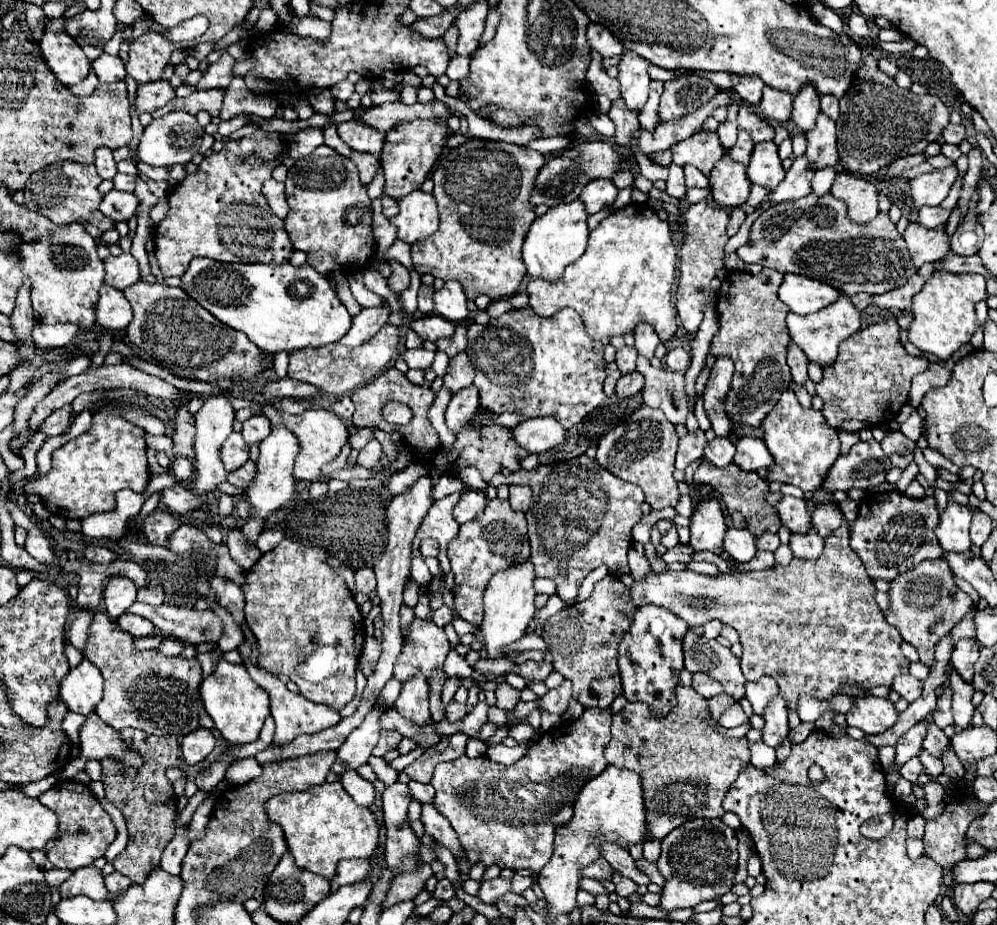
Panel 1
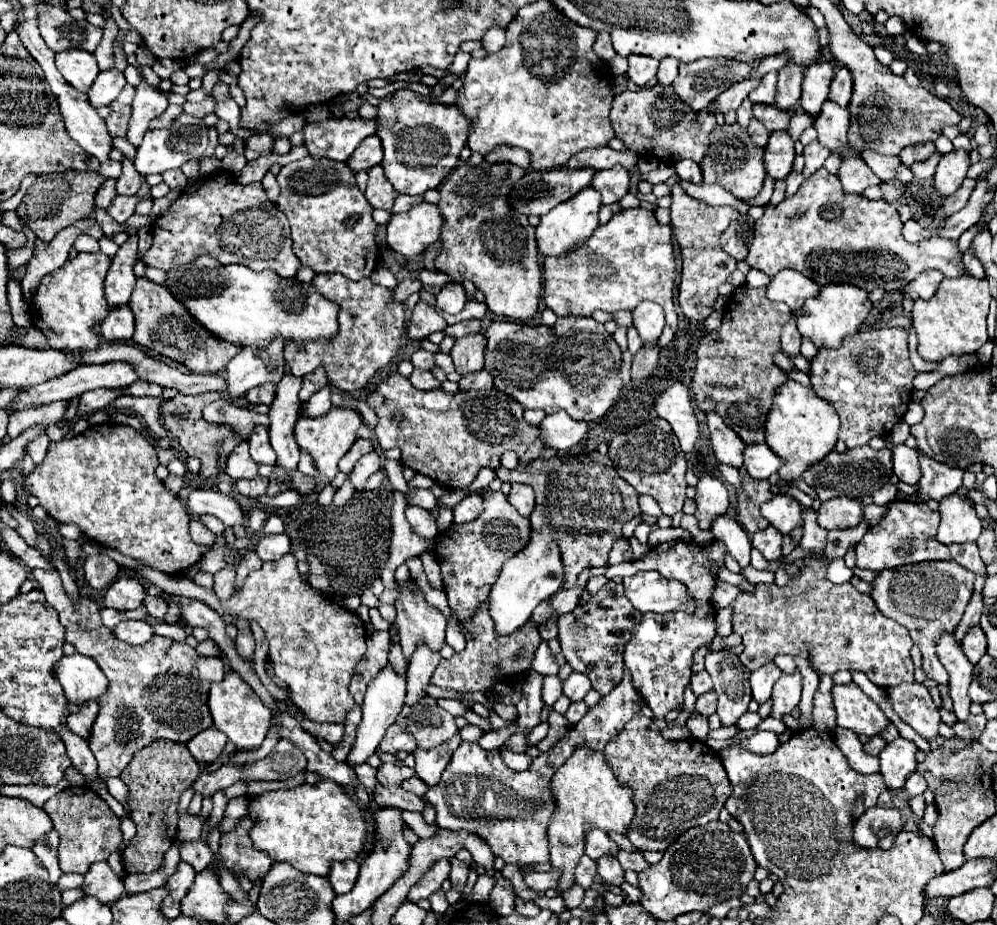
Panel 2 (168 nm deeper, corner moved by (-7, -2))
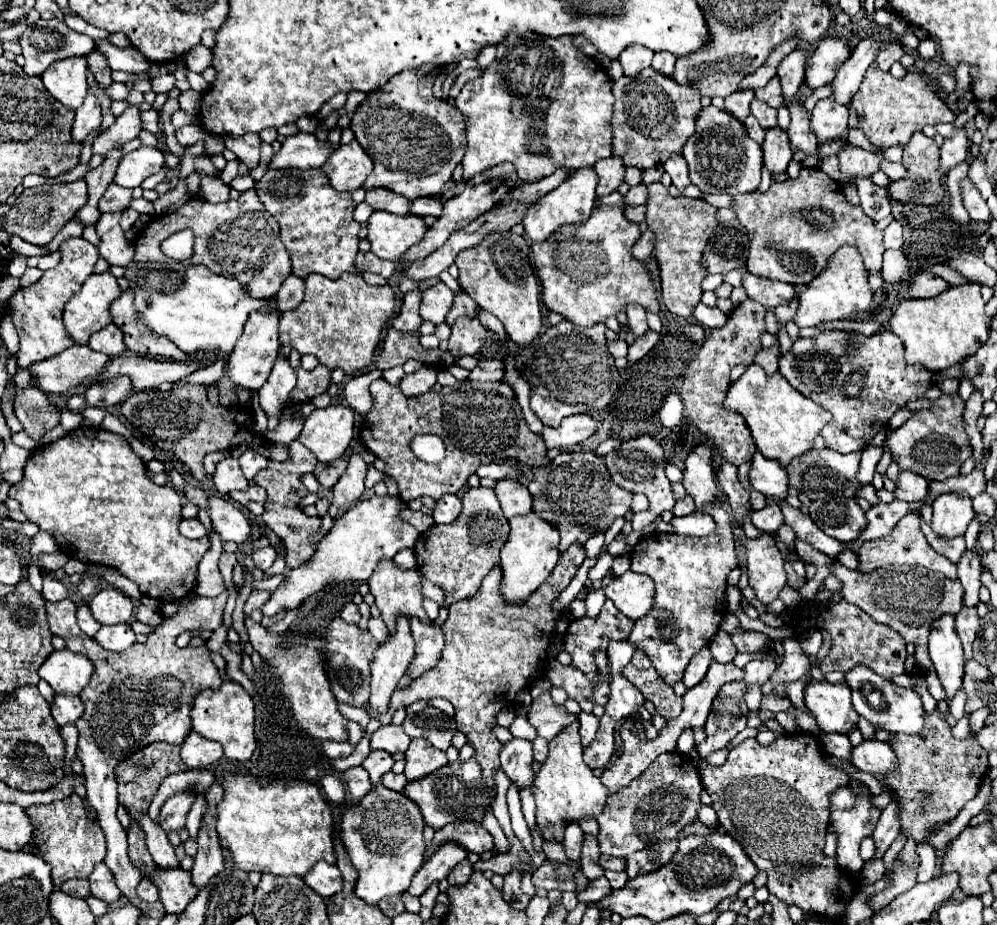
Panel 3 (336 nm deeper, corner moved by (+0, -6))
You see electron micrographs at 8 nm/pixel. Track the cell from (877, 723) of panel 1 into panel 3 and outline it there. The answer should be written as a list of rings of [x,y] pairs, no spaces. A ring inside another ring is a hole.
[[[812,680],[806,686],[806,706],[818,720],[822,732],[848,734],[858,726],[858,712],[852,706],[852,692],[846,684]]]

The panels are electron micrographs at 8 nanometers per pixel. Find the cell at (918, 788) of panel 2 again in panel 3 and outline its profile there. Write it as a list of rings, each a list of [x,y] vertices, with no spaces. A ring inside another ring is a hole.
[[[892,800],[884,810],[882,810],[882,816],[876,824],[876,830],[874,830],[874,840],[876,840],[876,856],[884,856],[884,852],[888,850],[888,846],[894,842],[894,838],[898,836],[900,832],[900,824],[898,824],[898,810],[900,810],[900,804],[898,800]]]

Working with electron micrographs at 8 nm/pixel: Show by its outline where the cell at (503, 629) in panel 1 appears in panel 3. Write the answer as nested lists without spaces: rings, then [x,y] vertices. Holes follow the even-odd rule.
[[[534,512],[526,514],[526,516],[514,516],[508,522],[510,522],[510,536],[500,552],[500,568],[502,568],[500,594],[502,594],[506,606],[516,606],[516,604],[524,604],[526,598],[554,570],[554,566],[560,558],[560,554],[558,554],[560,534],[554,526],[540,520]]]

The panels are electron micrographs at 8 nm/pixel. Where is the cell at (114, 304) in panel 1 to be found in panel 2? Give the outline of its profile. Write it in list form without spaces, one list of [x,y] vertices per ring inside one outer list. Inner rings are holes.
[[[121,306],[121,308],[113,308],[107,318],[101,322],[101,336],[105,340],[131,340],[135,332],[135,324],[133,324],[133,312],[129,310],[129,306]]]

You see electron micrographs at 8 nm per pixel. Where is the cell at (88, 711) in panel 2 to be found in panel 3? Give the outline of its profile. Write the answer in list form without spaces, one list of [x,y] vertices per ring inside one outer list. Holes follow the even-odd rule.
[[[56,694],[56,700],[52,704],[52,716],[58,726],[74,724],[78,718],[82,718],[84,704],[78,696],[68,696],[68,694]]]

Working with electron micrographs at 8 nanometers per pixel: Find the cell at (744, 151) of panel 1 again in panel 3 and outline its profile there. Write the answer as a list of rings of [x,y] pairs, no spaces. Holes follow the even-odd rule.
[[[750,114],[746,120],[744,120],[744,126],[746,126],[746,130],[748,130],[748,136],[752,138],[752,140],[756,140],[758,144],[762,144],[764,142],[764,130],[760,128],[760,124],[756,122],[756,118]]]

